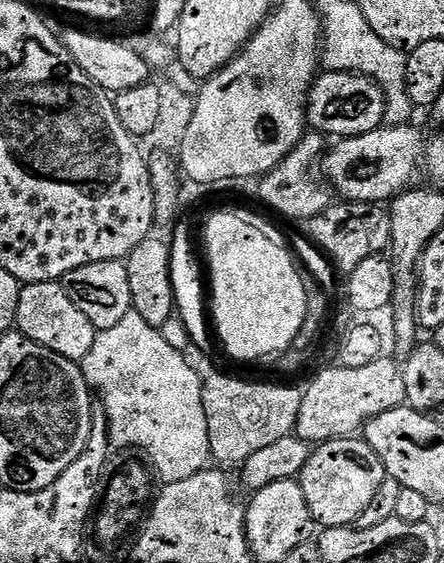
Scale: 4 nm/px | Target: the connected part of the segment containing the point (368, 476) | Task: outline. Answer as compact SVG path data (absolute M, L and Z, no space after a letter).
M350 436L320 443L301 469L299 481L307 508L318 527L352 527L356 523L353 521L376 500L387 475L379 456L375 456L364 437Z

